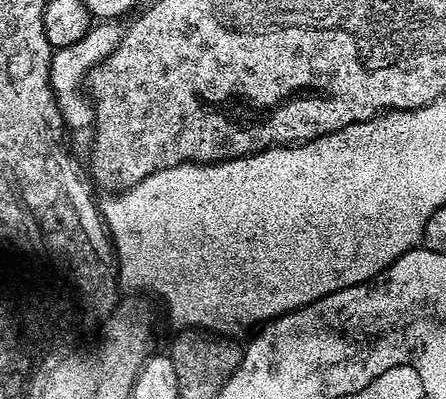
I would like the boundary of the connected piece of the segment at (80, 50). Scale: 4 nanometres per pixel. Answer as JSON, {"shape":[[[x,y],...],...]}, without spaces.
{"shape":[[[102,21],[93,24],[86,35],[77,43],[69,47],[57,49],[53,52],[51,63],[51,87],[55,91],[55,99],[65,126],[72,131],[75,129],[91,128],[95,124],[95,108],[87,94],[81,93],[81,89],[87,80],[88,73],[99,63],[113,53],[114,47],[121,41],[123,28],[116,26],[112,21]]]}

